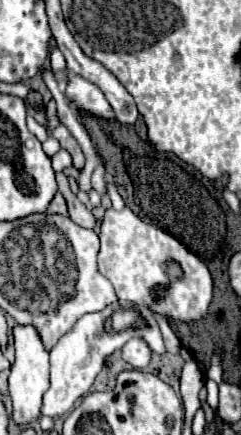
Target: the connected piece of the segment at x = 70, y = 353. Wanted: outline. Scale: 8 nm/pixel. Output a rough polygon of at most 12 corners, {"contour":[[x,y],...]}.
{"contour":[[115,307],[83,315],[51,351],[43,415],[59,419],[89,393],[103,359],[131,337],[165,353],[149,309],[113,331]]}

